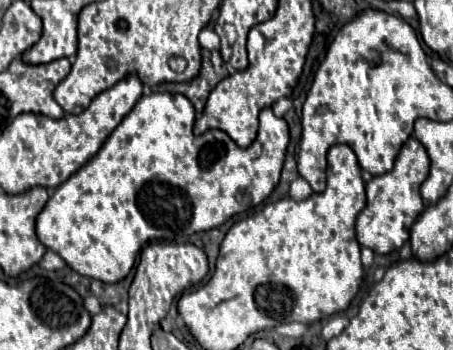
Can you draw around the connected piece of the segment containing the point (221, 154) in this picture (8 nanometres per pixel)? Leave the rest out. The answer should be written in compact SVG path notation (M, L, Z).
M153 92L149 96L141 96L133 110L105 140L101 150L49 198L43 212L37 216L37 238L49 250L57 252L67 266L81 276L101 282L119 282L131 272L145 242L177 240L195 232L213 230L231 216L259 206L279 182L289 144L287 122L277 118L271 108L263 108L259 114L257 140L249 148L239 148L223 130L211 130L211 138L207 138L209 134L203 136L203 140L207 140L211 146L211 154L205 154L205 150L197 146L193 122L195 108L183 94L177 96L169 92Z

